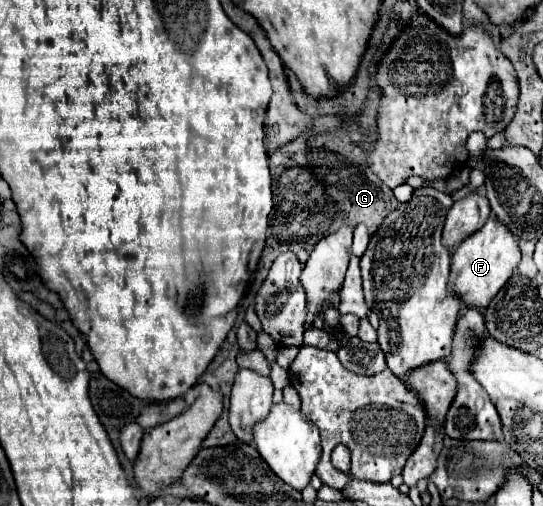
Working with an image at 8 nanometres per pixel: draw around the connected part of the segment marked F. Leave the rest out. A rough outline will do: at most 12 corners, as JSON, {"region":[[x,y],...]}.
{"region":[[490,218],[452,252],[450,292],[484,310],[520,262]]}

